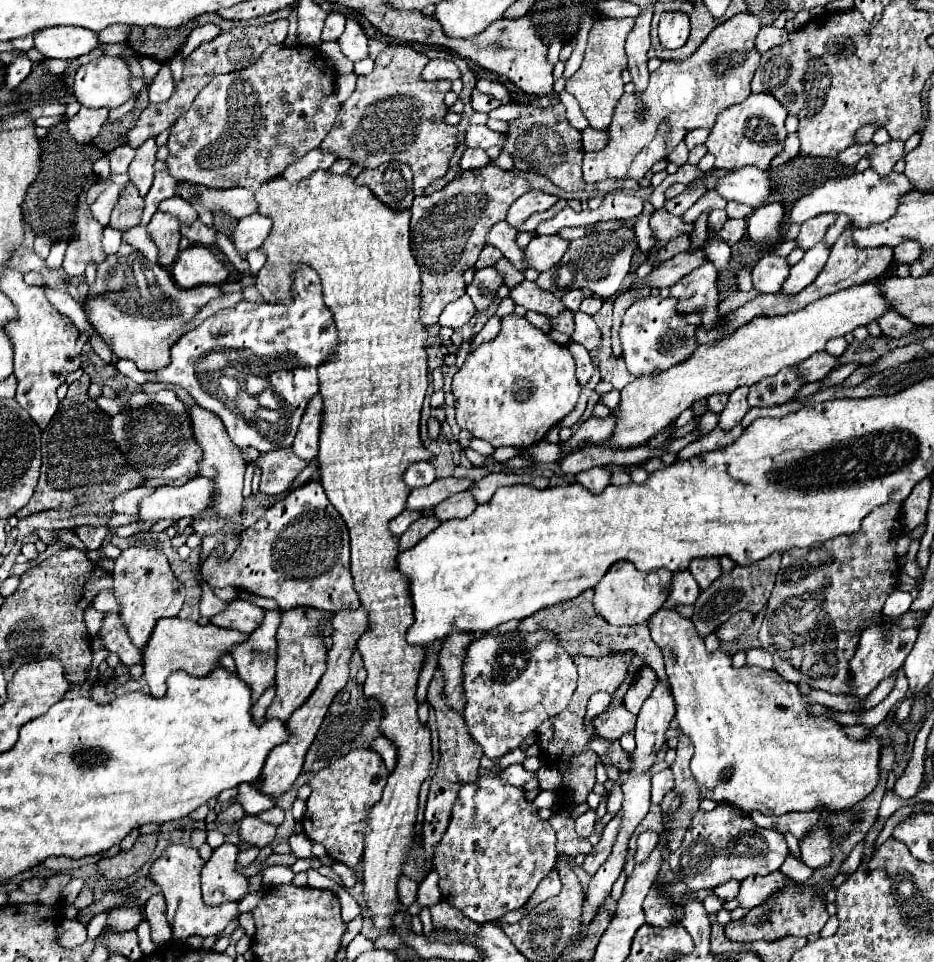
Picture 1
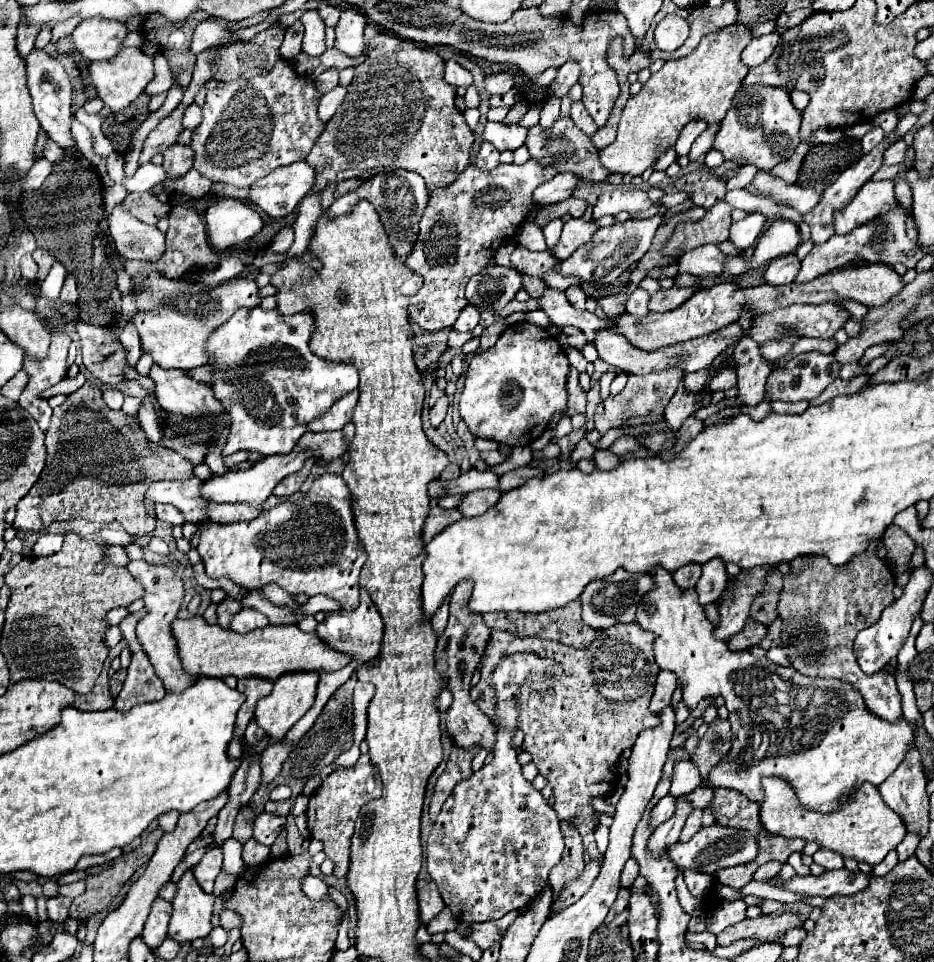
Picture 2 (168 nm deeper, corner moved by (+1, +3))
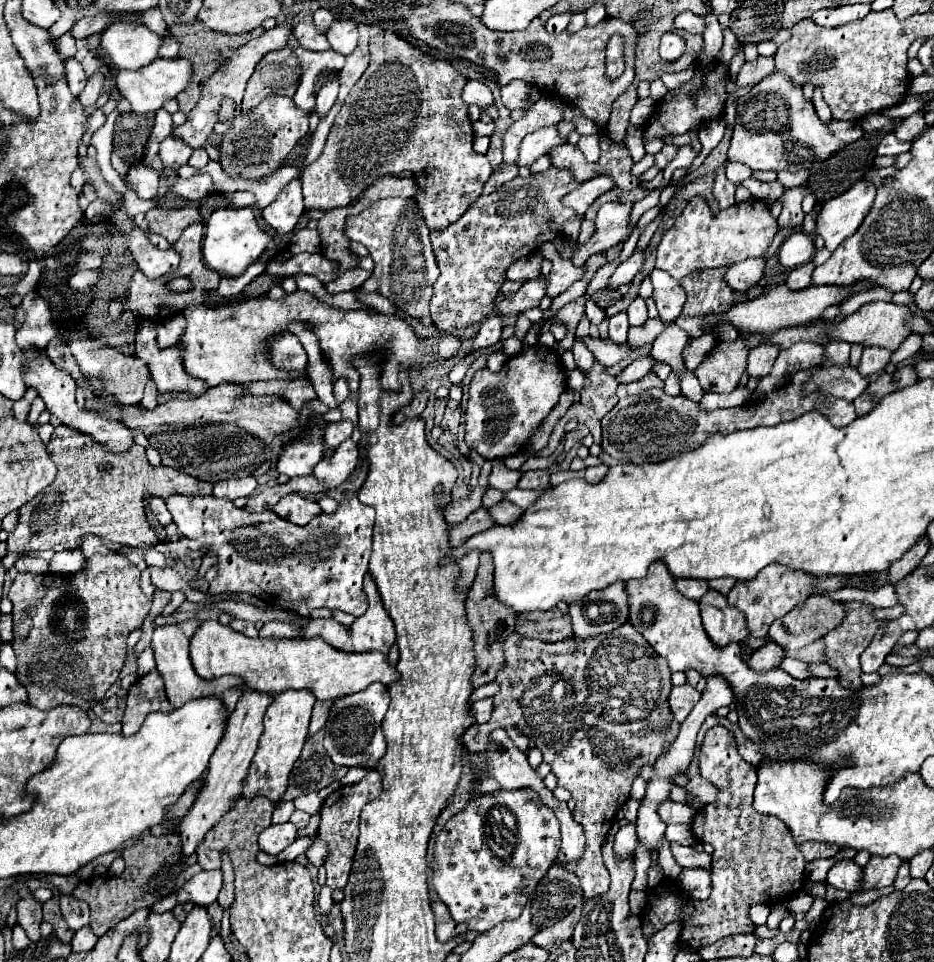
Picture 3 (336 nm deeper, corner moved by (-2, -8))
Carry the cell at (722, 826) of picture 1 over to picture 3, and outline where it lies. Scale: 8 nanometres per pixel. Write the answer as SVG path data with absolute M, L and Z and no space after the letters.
M671 844L671 852L683 868L707 868L707 870L711 870L713 860L707 852L701 852L693 846L681 846L681 844Z

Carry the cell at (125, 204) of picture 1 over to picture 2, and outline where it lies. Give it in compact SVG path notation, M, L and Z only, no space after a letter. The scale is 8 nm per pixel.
M130 193L124 199L124 207L148 225L156 225L156 221L160 221L160 217L166 217L172 209L170 203L162 203L152 193Z

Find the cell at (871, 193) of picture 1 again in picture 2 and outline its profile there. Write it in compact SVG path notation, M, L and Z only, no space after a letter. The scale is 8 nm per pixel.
M760 171L754 181L754 187L758 187L762 193L768 193L778 203L794 207L798 213L808 213L820 199L820 193L812 187L800 187L800 185L788 185L782 179L774 179L768 171Z

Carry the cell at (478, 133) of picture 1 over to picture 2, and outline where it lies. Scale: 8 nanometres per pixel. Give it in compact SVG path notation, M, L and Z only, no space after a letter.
M488 123L484 131L484 141L492 143L500 151L516 151L524 145L528 137L528 127L520 125L504 125L504 123Z

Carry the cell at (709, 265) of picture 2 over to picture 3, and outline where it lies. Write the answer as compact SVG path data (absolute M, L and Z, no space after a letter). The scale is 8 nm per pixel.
M749 258L737 264L725 266L723 278L733 290L745 292L747 288L757 284L757 280L763 276L763 268L765 268L765 262L761 258Z

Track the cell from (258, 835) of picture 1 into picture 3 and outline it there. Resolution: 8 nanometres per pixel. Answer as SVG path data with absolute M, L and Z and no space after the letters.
M291 822L271 824L267 830L259 834L259 848L267 854L277 856L295 840L295 834L297 834L297 828Z

